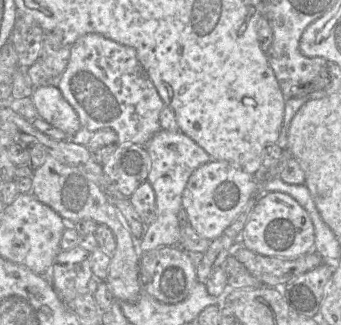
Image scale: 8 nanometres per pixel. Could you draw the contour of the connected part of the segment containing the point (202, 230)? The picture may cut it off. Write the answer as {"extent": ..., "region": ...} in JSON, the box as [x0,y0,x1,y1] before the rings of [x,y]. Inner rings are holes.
{"extent":[182,160,259,241],"region":[[[211,160],[198,167],[189,177],[182,193],[182,207],[190,226],[211,241],[224,233],[259,187],[256,175],[234,168],[227,161]]]}

